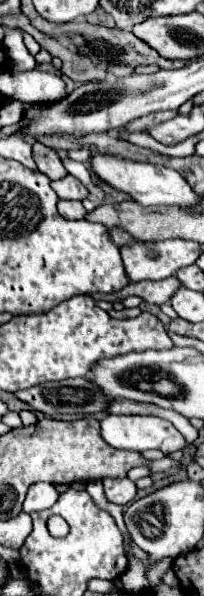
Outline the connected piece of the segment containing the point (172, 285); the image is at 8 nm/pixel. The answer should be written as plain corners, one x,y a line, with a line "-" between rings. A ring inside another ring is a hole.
169,277
169,279
161,279
161,281
141,281
141,283
129,283
125,285
125,289
117,291
113,297
115,299
123,299
123,297
129,297
129,295
137,295
141,297
143,301
147,303
155,303
155,305
163,305
167,303
173,293
181,287
181,283
177,281
177,277

